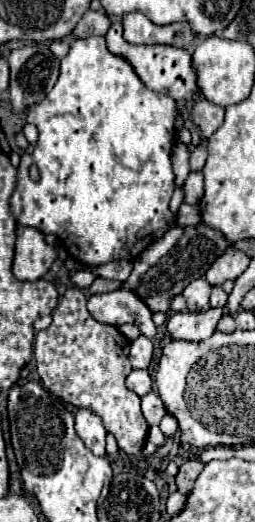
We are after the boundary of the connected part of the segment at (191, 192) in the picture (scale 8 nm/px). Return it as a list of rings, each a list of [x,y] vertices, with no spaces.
[[[191,172],[189,178],[185,180],[183,192],[185,192],[185,198],[183,198],[185,204],[197,204],[201,200],[201,194],[203,194],[203,174],[201,172]]]

